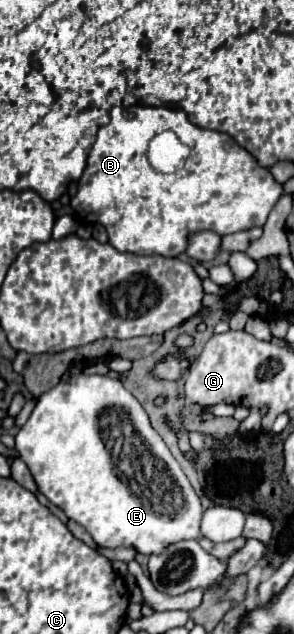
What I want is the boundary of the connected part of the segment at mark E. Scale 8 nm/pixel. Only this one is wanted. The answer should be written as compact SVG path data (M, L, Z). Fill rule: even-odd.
M70 368L72 378L56 384L38 398L28 422L16 434L16 450L28 464L38 490L62 512L82 524L98 546L134 548L138 554L162 554L170 544L200 540L202 502L186 474L150 426L140 402L116 378L80 374Z

